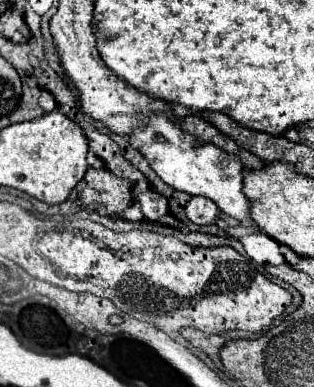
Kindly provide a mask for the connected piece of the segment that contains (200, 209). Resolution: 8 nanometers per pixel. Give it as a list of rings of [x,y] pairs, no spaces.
[[[192,196],[188,200],[188,204],[184,206],[184,214],[186,218],[192,222],[192,224],[198,224],[198,226],[204,226],[204,224],[212,224],[216,220],[216,214],[218,214],[218,206],[214,202],[210,202],[208,198],[202,198],[202,196]]]

